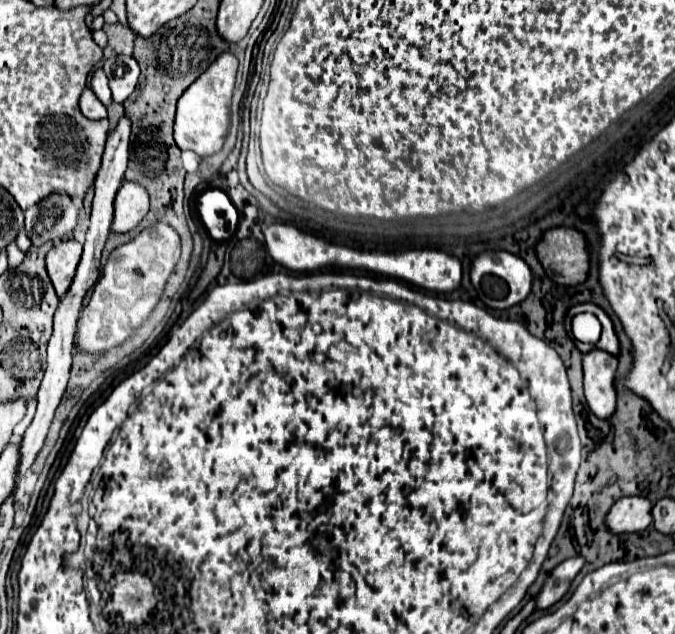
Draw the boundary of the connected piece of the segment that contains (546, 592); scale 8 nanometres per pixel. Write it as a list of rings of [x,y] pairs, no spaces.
[[[575,556],[575,558],[569,558],[569,560],[561,562],[549,574],[549,580],[543,584],[541,592],[537,594],[537,602],[535,602],[537,610],[547,610],[555,602],[559,602],[567,594],[573,578],[579,574],[579,570],[583,568],[583,564],[585,564],[585,560],[581,556]]]

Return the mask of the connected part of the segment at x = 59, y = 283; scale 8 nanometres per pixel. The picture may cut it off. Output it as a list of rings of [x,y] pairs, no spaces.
[[[71,238],[71,240],[65,240],[59,246],[51,248],[47,254],[47,272],[49,272],[49,278],[51,278],[59,298],[65,296],[65,292],[69,290],[69,286],[73,282],[75,268],[81,258],[81,250],[83,250],[83,246]]]

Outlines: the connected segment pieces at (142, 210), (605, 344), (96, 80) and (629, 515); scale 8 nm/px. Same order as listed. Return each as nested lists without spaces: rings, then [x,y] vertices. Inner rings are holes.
[[[123,182],[115,196],[115,216],[111,230],[115,234],[131,232],[149,212],[149,196],[139,184]]]
[[[577,304],[577,306],[569,308],[565,316],[565,329],[567,331],[570,330],[571,320],[575,314],[579,314],[579,312],[591,312],[591,314],[595,314],[595,316],[599,318],[601,326],[603,326],[601,338],[599,338],[599,342],[595,344],[595,348],[605,350],[605,352],[611,352],[613,356],[617,356],[617,354],[619,354],[619,342],[617,342],[617,336],[615,336],[615,330],[613,330],[611,318],[609,318],[599,306],[595,306],[595,304]]]
[[[97,68],[97,70],[93,72],[93,78],[91,78],[91,90],[97,94],[97,98],[99,98],[105,106],[113,102],[113,98],[111,98],[111,90],[109,90],[109,86],[107,86],[107,76],[105,76],[103,68]]]
[[[627,496],[613,504],[605,518],[605,526],[613,534],[641,532],[651,526],[651,502],[643,496]]]

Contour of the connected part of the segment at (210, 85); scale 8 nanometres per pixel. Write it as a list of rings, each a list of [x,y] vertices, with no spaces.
[[[223,54],[203,76],[199,76],[179,98],[177,116],[175,116],[175,142],[181,150],[191,150],[197,156],[205,158],[223,148],[229,122],[231,122],[231,96],[235,86],[237,58],[233,54]]]

